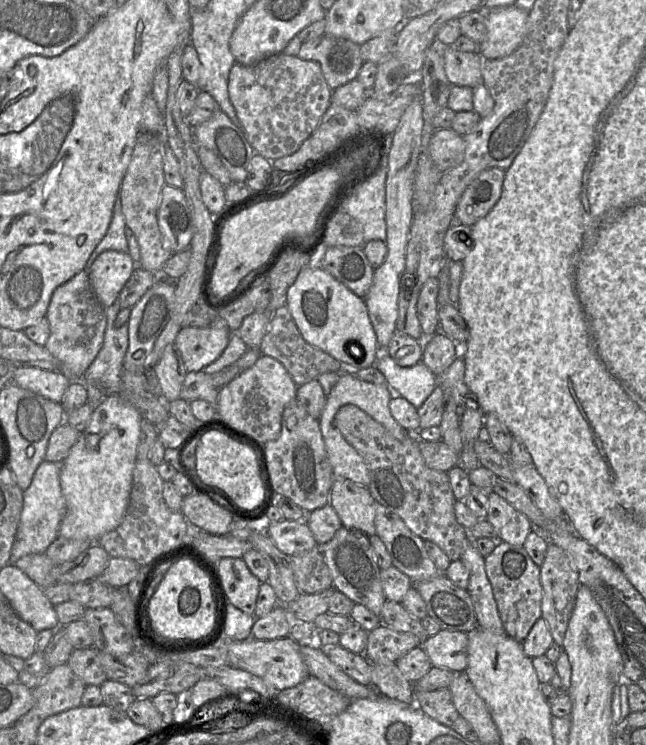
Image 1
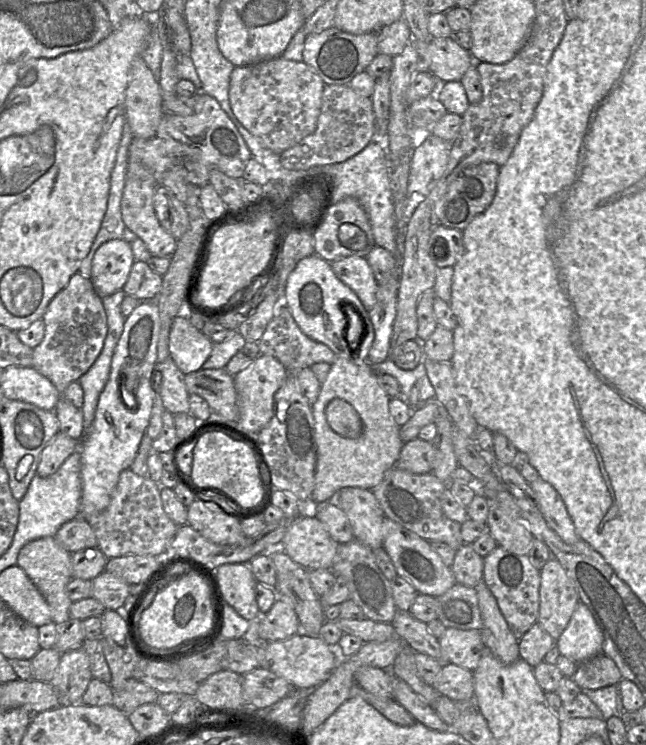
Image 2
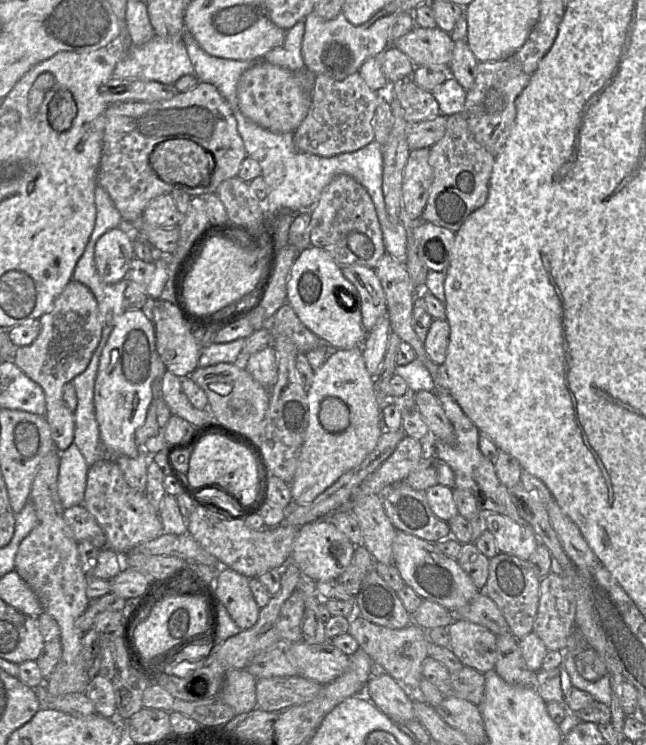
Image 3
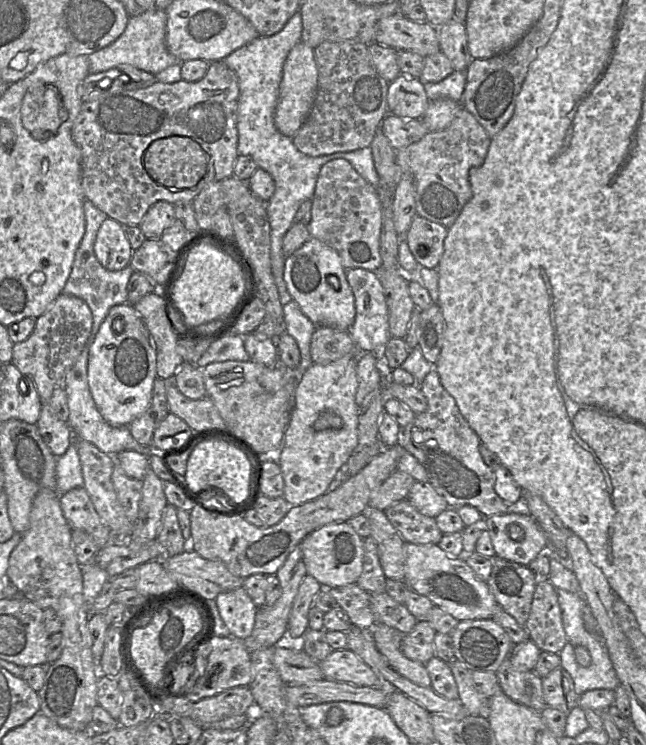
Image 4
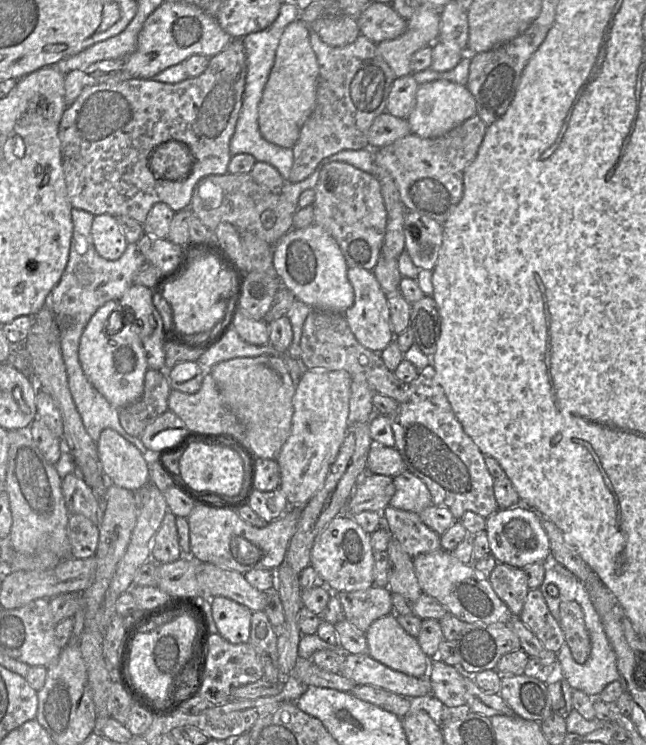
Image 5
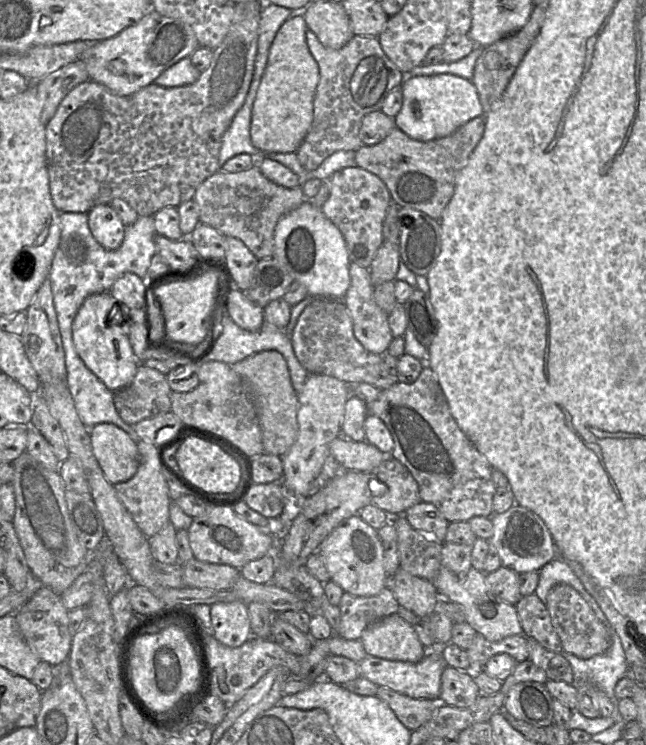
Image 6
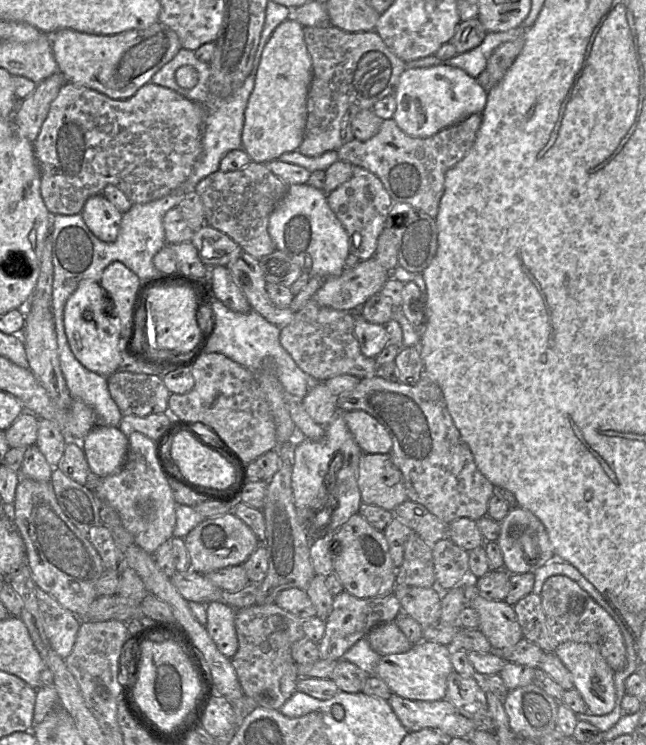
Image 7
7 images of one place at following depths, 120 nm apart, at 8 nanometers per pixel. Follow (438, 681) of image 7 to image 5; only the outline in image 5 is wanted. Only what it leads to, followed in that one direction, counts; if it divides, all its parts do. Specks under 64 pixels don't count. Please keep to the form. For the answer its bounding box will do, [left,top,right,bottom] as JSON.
[339,653,431,699]

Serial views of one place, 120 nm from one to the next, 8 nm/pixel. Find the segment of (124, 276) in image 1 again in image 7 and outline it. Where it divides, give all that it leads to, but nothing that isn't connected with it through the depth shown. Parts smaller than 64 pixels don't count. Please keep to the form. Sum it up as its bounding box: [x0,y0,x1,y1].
[80,194,123,242]

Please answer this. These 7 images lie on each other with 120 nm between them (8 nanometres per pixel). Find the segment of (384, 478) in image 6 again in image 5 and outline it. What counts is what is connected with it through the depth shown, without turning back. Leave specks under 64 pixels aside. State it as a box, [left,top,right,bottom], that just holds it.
[389,470,433,514]

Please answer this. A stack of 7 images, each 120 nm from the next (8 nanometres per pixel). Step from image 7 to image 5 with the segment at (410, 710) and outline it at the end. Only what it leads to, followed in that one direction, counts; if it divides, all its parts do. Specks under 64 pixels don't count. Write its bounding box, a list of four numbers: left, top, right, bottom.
[350,685,413,719]

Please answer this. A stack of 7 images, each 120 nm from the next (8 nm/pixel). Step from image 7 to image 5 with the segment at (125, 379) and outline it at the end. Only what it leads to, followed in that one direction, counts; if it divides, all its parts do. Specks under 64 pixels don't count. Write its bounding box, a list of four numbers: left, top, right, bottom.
[119,369,171,438]

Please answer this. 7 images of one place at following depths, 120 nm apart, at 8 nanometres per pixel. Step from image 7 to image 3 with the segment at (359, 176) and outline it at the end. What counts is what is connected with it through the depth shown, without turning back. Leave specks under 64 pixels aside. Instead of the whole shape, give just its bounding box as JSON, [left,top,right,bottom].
[311,174,386,269]

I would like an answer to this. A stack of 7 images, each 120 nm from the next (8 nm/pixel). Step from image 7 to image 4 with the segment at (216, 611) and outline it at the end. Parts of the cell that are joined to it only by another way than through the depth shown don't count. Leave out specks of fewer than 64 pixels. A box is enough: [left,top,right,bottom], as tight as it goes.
[215,587,258,640]

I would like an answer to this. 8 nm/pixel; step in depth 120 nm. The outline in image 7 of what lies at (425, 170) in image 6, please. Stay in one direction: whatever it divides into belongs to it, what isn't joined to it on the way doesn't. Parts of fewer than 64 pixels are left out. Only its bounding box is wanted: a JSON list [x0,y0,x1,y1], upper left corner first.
[337,113,482,218]

